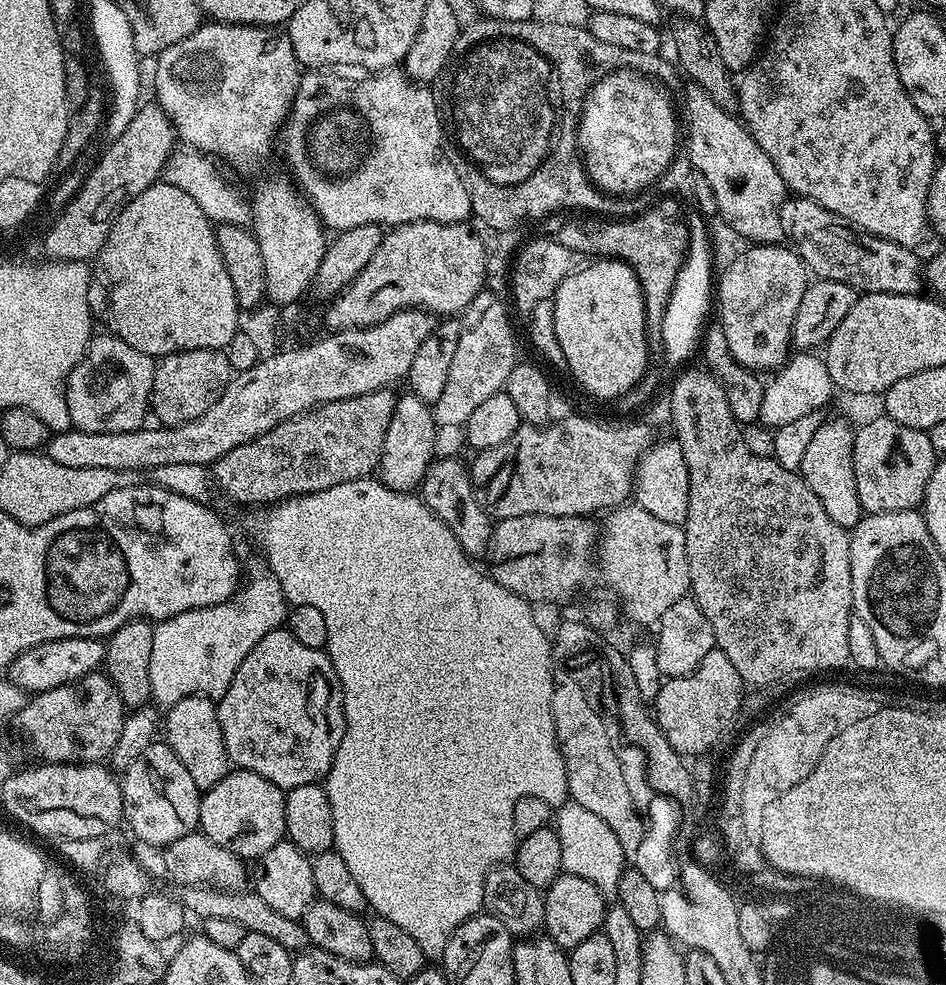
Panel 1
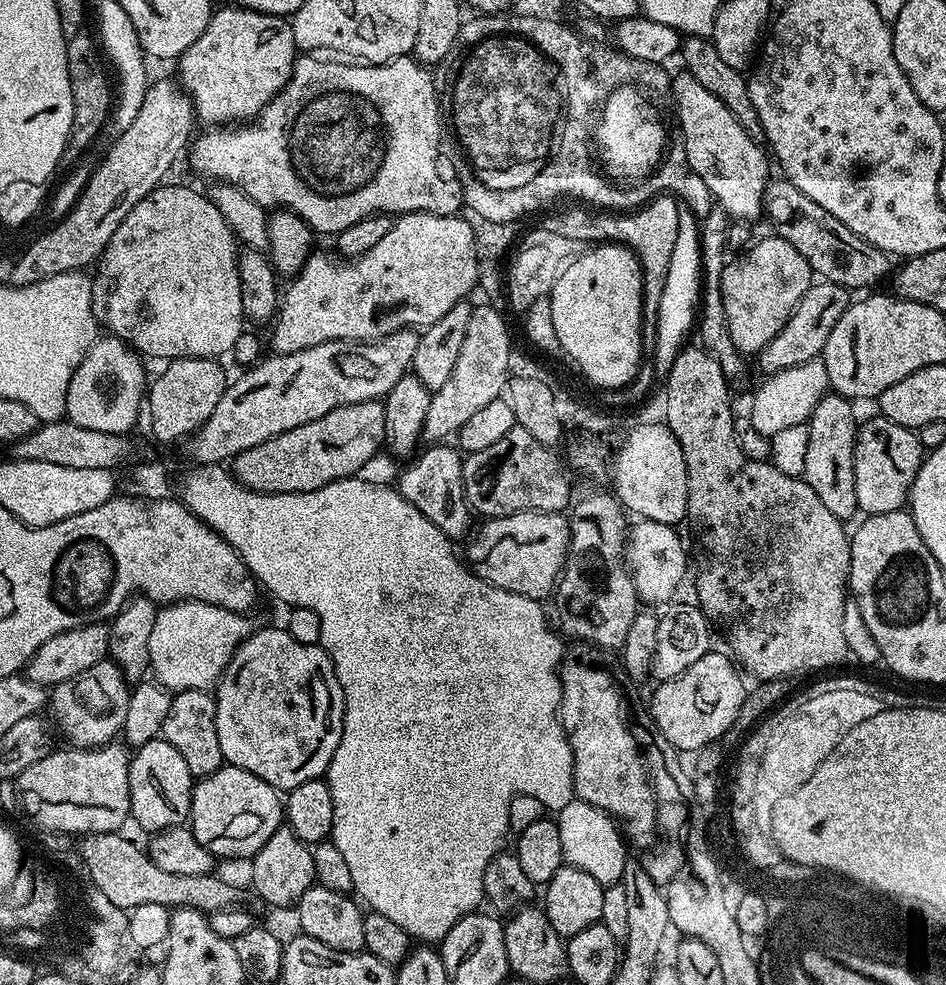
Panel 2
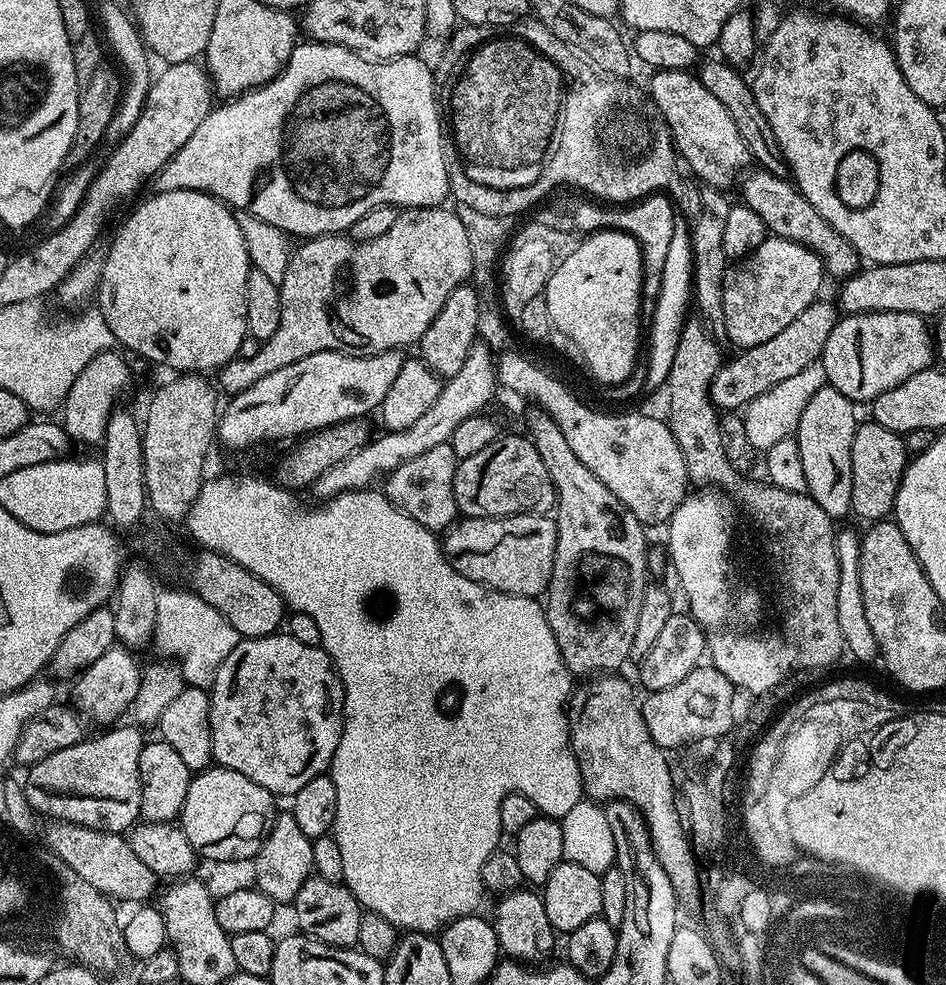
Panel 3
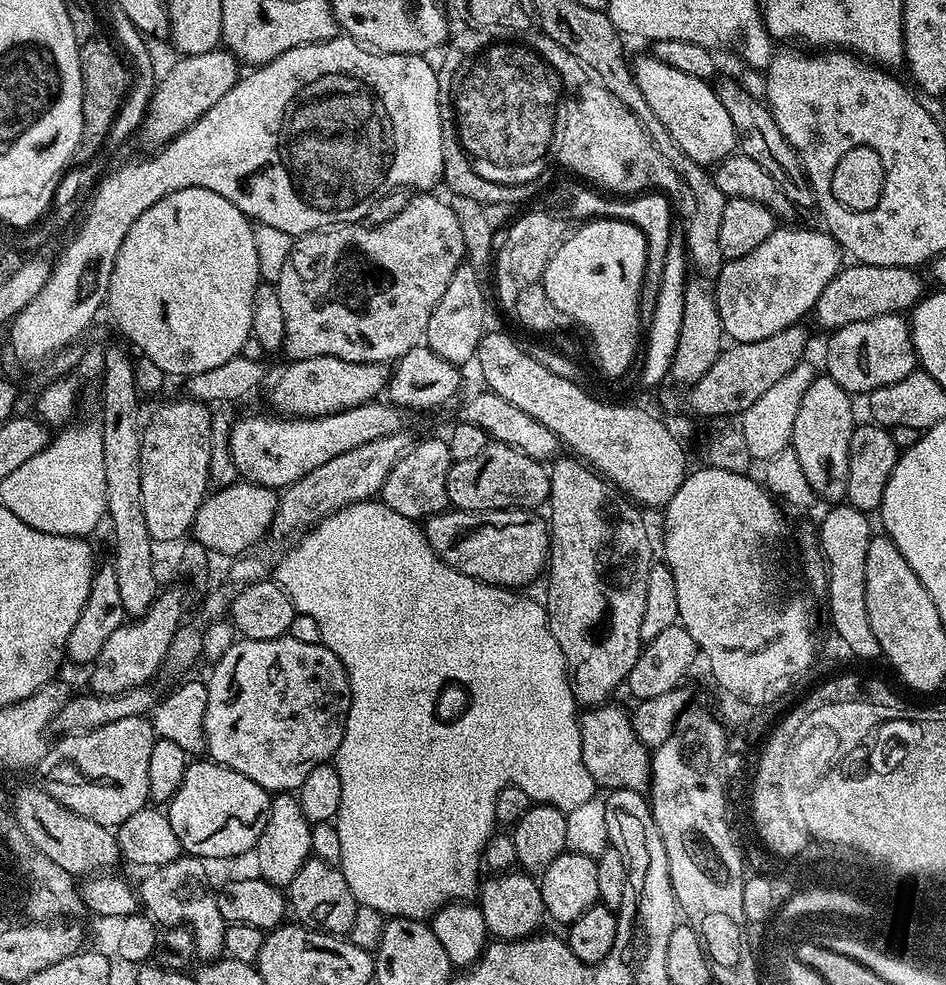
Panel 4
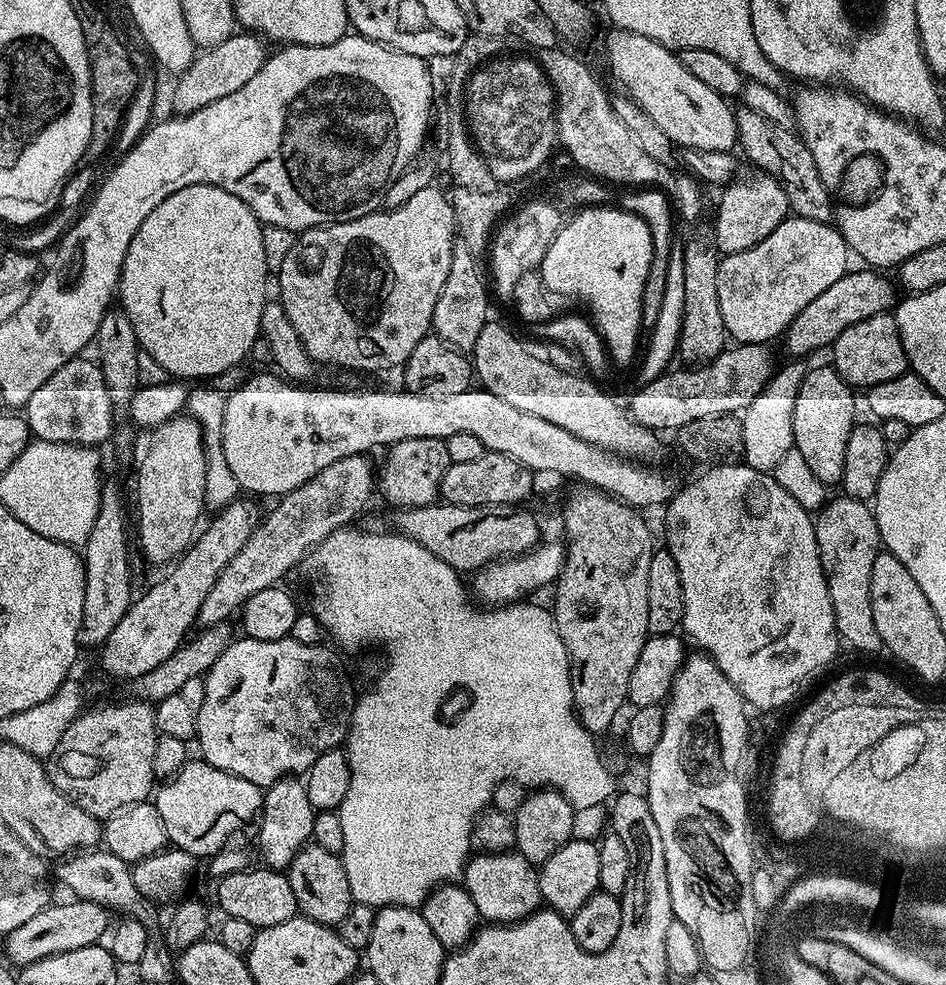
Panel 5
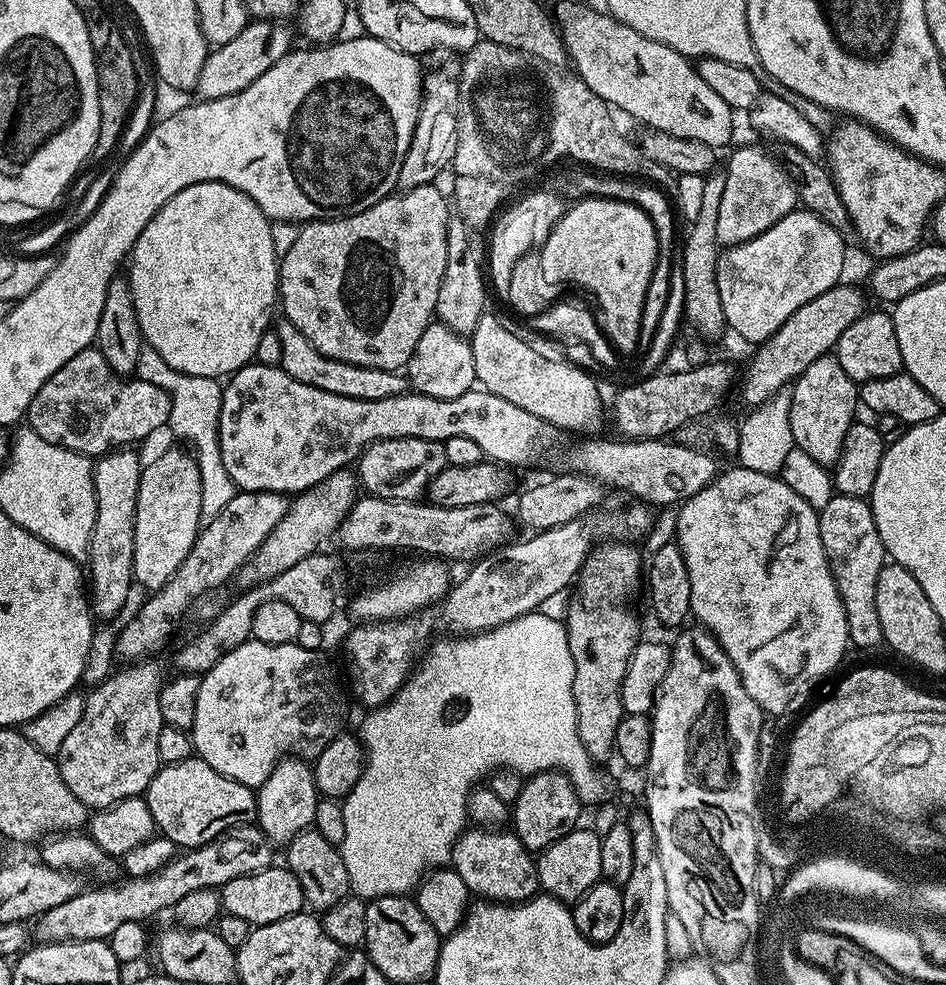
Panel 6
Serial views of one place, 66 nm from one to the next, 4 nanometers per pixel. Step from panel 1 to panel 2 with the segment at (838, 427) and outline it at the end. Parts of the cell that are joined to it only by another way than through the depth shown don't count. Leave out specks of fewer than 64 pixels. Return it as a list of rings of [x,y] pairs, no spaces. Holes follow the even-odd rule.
[[[829,394],[818,402],[818,406],[812,411],[812,419],[808,421],[809,441],[806,447],[805,470],[802,478],[818,494],[818,499],[830,509],[839,520],[851,521],[852,515],[857,515],[856,495],[854,494],[854,450],[856,449],[856,434],[858,431],[858,419],[852,413],[853,401],[847,396]]]

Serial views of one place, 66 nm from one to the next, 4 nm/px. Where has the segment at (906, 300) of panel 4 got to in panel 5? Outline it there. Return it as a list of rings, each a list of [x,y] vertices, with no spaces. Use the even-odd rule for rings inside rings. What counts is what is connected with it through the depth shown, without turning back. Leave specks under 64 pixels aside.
[[[864,270],[868,272],[845,272],[834,286],[829,286],[796,315],[794,322],[790,322],[788,331],[782,337],[782,343],[788,347],[789,357],[804,358],[807,352],[816,352],[819,348],[827,349],[836,343],[837,338],[854,322],[866,322],[866,318],[874,318],[883,312],[891,313],[898,303],[896,296],[897,285],[887,280],[887,275],[876,270]]]

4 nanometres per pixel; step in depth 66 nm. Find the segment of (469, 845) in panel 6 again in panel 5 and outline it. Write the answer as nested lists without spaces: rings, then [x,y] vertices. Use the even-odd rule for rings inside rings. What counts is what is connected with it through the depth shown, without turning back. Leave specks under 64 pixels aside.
[[[513,850],[511,852],[481,851],[464,867],[462,887],[474,898],[481,921],[488,924],[514,924],[525,920],[541,907],[540,874],[537,865]]]

